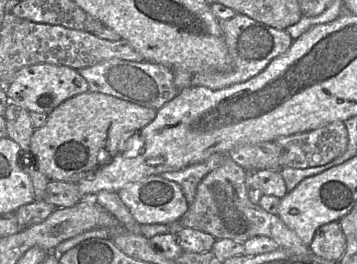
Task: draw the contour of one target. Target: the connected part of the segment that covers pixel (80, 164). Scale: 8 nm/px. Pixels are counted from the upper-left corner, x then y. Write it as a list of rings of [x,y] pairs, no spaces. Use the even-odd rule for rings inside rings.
[[[84,92],[71,97],[51,113],[46,123],[34,129],[30,140],[30,151],[40,172],[49,180],[79,183],[93,174],[117,153],[128,148],[128,137],[154,120],[158,109],[140,106],[135,103],[99,92]]]

